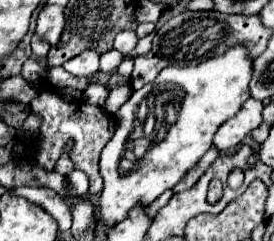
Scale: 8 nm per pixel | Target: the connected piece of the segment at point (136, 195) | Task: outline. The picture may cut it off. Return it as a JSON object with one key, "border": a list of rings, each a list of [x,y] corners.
{"border":[[[237,45],[195,67],[167,67],[157,75],[153,85],[147,83],[141,89],[133,91],[129,101],[117,111],[115,135],[101,153],[99,173],[103,177],[103,191],[99,197],[95,225],[117,225],[119,221],[127,219],[133,207],[147,207],[163,191],[173,189],[181,181],[181,177],[211,149],[213,135],[221,123],[231,119],[249,99],[251,63],[253,61],[249,61],[245,47]]]}

